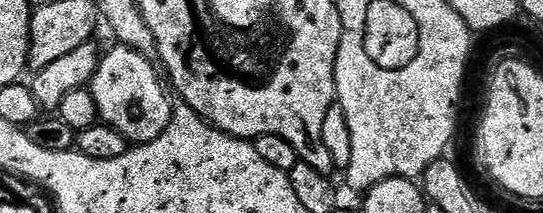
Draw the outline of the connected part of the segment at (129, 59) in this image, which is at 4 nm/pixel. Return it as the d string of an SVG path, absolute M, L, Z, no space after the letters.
M115 44L112 47L108 54L106 51L100 57L97 72L89 83L102 125L111 126L131 144L157 140L157 136L161 136L161 132L165 132L171 122L173 109L173 102L167 99L164 79L156 63L148 55L138 54L128 46Z

